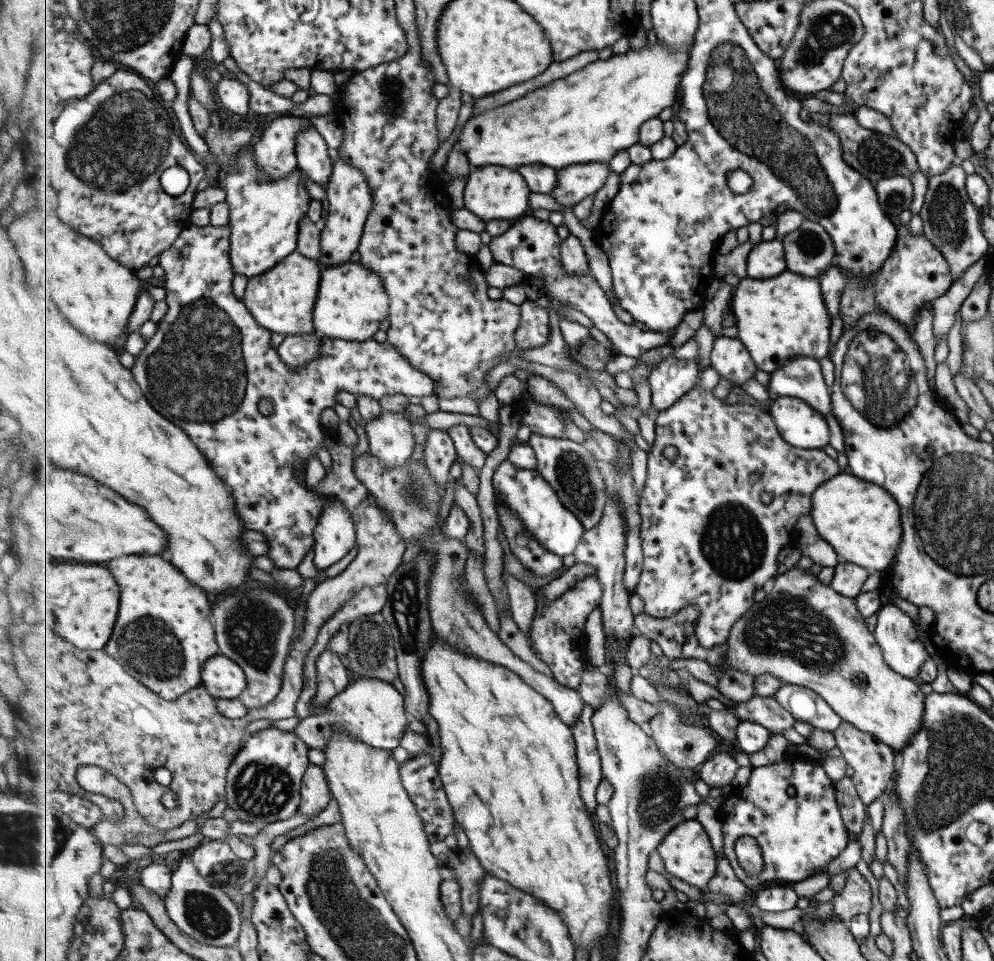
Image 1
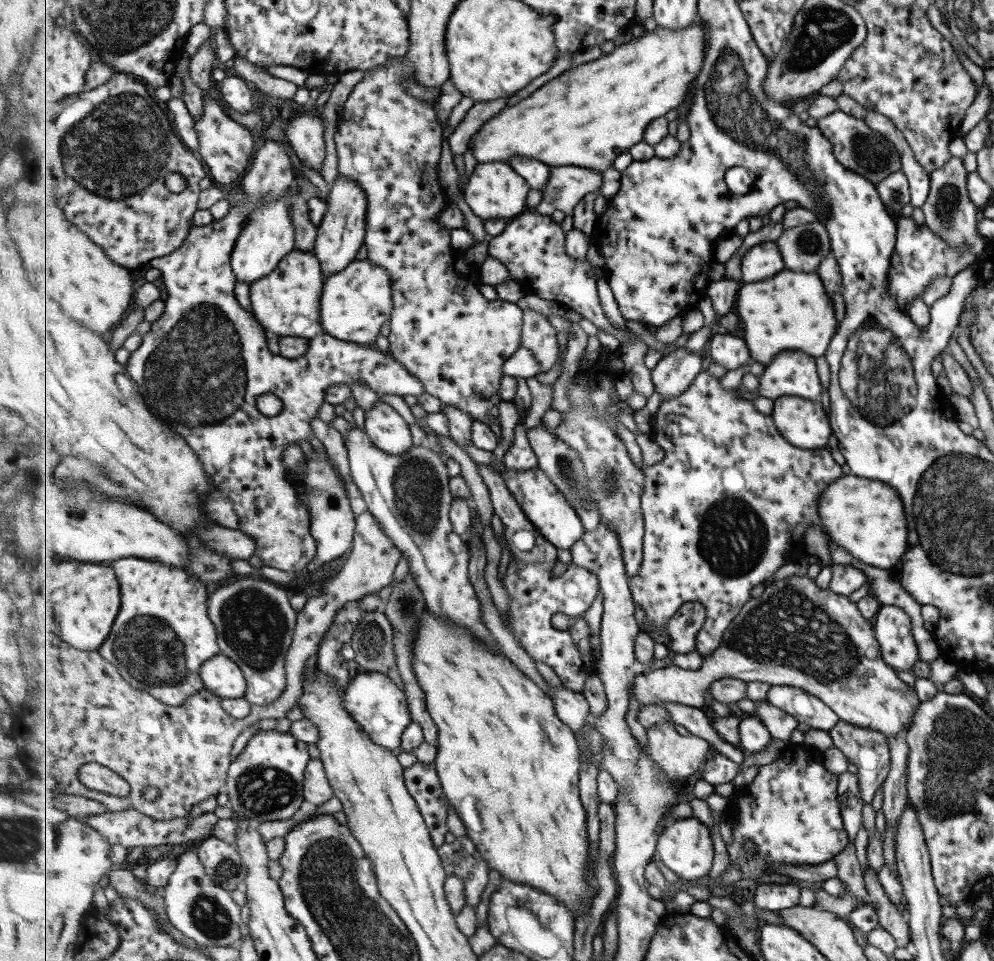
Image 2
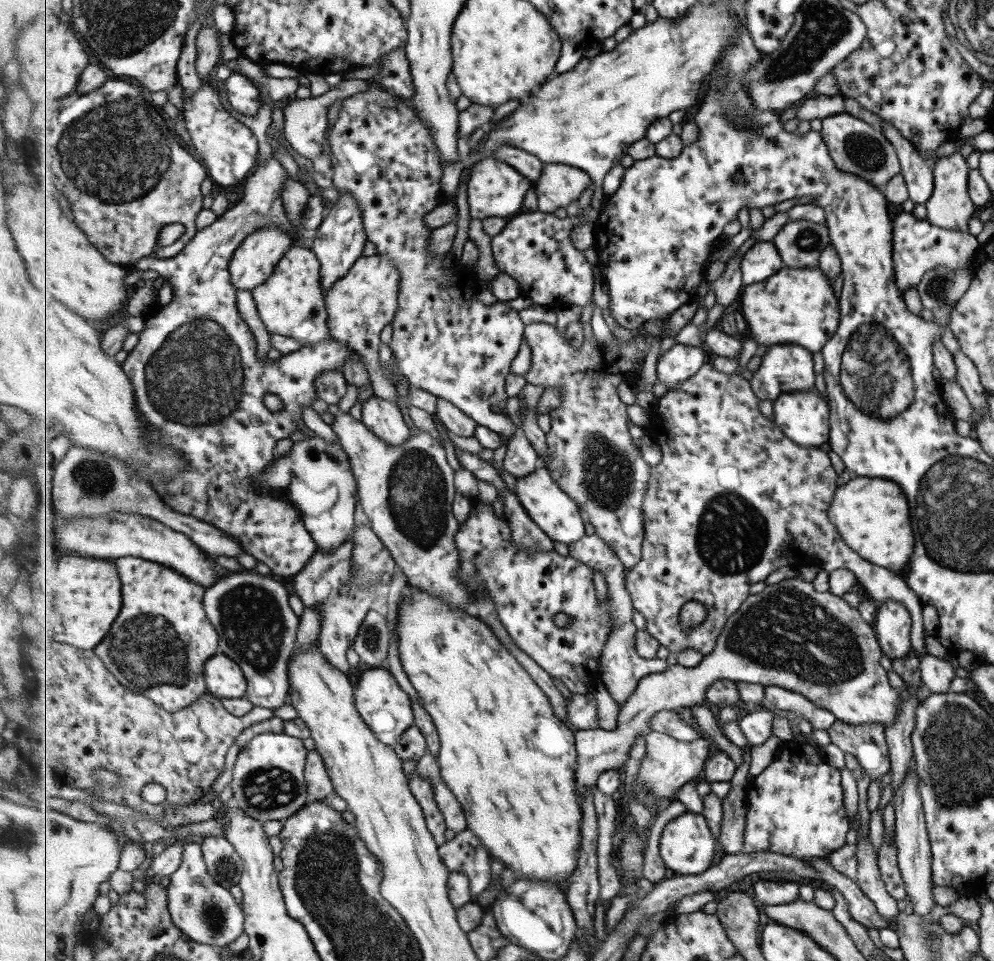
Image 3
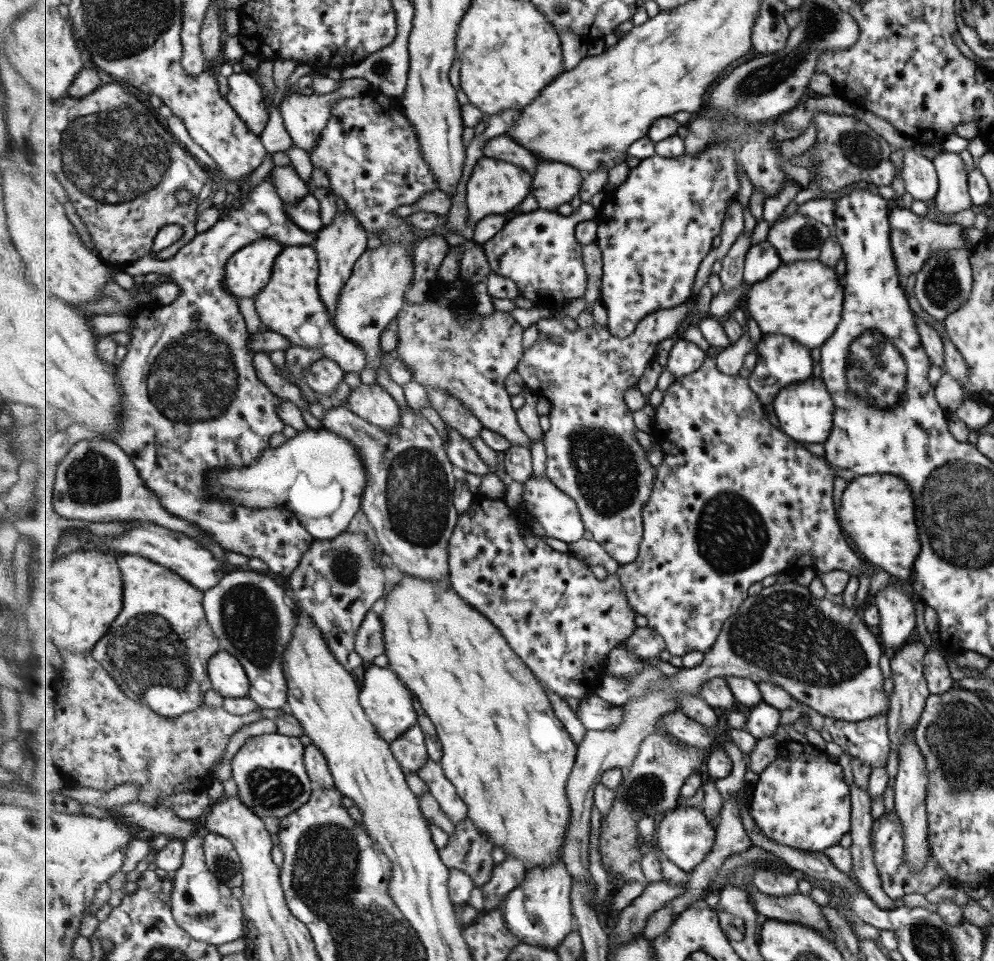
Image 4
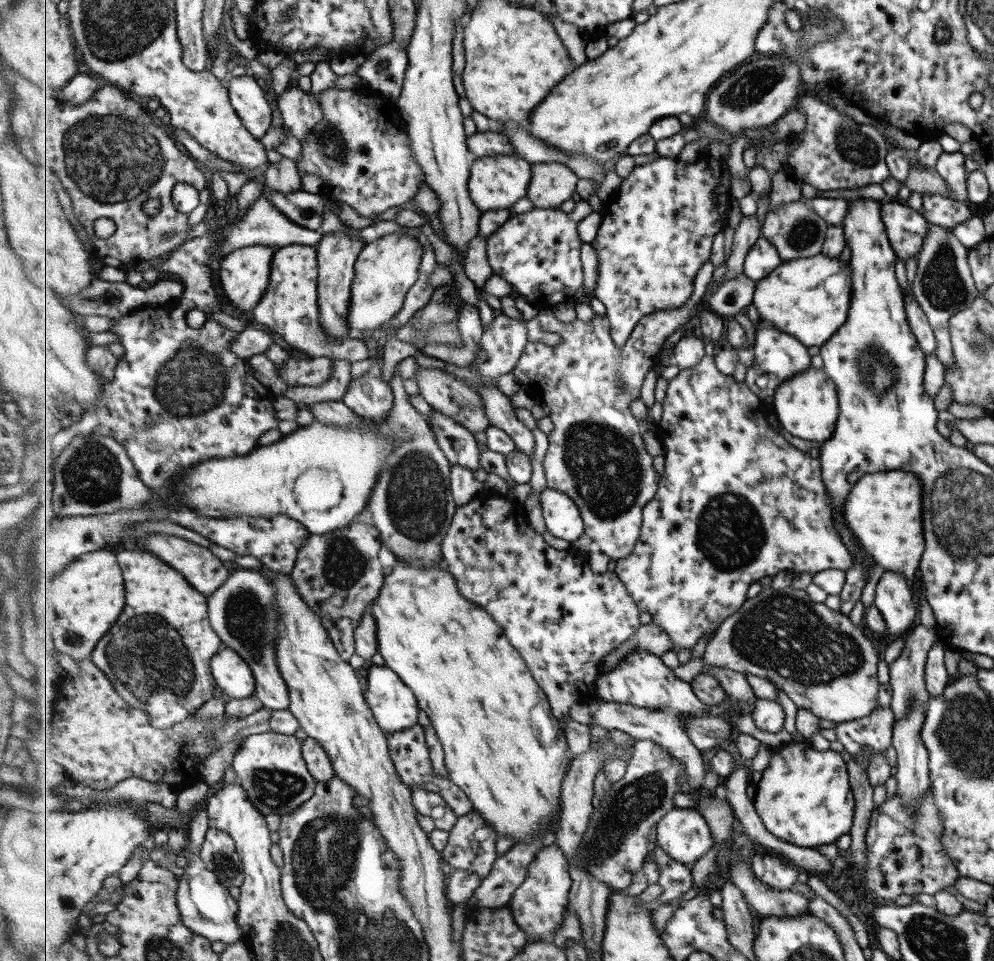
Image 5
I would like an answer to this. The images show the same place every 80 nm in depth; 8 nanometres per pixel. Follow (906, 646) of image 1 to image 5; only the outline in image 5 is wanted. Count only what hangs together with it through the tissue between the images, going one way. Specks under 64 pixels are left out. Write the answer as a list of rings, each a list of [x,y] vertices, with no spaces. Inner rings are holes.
[[[883,571],[876,583],[872,605],[884,618],[885,634],[907,635],[915,626],[917,609],[910,584],[902,574]]]

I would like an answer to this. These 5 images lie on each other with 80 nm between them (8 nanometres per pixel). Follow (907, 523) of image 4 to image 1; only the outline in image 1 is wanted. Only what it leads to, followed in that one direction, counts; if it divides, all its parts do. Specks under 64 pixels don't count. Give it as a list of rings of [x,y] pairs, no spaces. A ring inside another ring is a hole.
[[[840,472],[815,490],[809,516],[817,534],[833,548],[839,560],[884,572],[894,561],[902,537],[899,508],[883,488]]]

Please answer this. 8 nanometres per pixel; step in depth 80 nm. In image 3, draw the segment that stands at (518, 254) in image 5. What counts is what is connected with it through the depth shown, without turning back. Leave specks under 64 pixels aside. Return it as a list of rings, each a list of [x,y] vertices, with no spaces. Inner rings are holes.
[[[589,206],[581,216],[571,218],[559,218],[547,211],[524,211],[511,218],[492,241],[492,254],[499,271],[519,282],[523,296],[539,305],[552,309],[570,304],[581,308],[590,305],[595,290],[595,268],[571,240],[571,233],[581,224],[583,217],[594,223],[600,218],[600,211]]]

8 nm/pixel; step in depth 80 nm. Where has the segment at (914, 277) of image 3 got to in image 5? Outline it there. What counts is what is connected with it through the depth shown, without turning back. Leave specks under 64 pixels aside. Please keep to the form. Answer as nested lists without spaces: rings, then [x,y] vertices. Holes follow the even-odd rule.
[[[897,199],[881,200],[880,204],[879,215],[895,258],[903,263],[908,258],[916,258],[927,234],[926,220]]]

